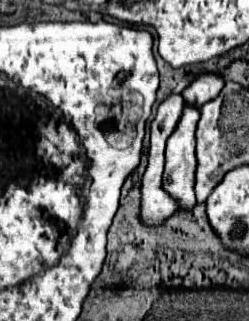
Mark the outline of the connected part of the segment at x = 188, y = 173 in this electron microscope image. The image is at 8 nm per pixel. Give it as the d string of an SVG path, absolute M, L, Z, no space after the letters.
M186 106L178 128L166 144L166 166L162 176L164 190L178 202L178 210L190 210L196 204L194 198L194 172L196 172L196 124L200 112L194 106Z

